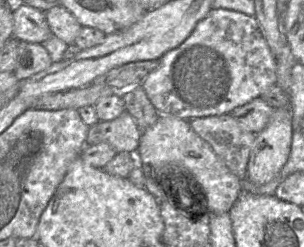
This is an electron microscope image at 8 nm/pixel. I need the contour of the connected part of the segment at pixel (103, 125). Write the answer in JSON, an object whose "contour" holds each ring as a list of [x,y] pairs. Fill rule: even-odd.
{"contour":[[[125,110],[119,117],[110,121],[98,121],[89,127],[86,145],[102,142],[111,145],[117,153],[136,153],[142,130],[134,118]]]}

